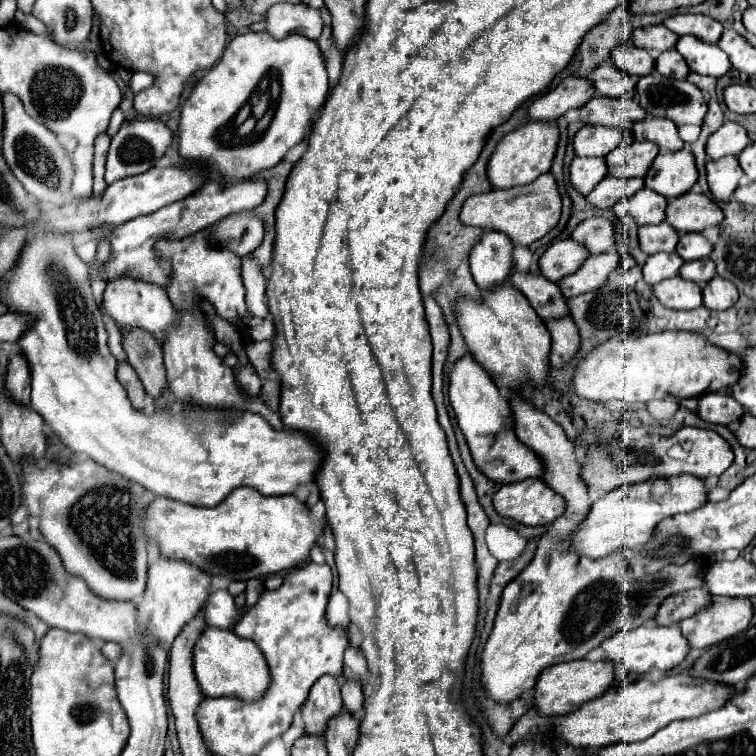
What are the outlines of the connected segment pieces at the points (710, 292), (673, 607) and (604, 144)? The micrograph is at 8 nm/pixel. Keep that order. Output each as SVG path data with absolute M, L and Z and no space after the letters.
M716 276L714 280L710 280L710 284L704 286L702 296L704 296L704 306L708 310L728 310L738 302L736 286L720 276Z
M694 588L694 590L680 592L680 594L672 594L660 606L658 616L656 616L656 624L662 624L662 626L678 624L678 622L698 614L698 610L708 608L710 602L712 602L712 598L704 588Z
M582 126L574 136L576 156L606 156L628 136L622 128L606 128L606 126Z

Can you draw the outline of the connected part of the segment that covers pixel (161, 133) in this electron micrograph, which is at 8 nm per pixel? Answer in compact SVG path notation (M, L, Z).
M148 118L148 120L126 120L118 134L112 138L110 150L108 150L108 162L106 162L106 182L112 184L116 180L142 174L150 170L168 150L172 144L172 130L158 118Z

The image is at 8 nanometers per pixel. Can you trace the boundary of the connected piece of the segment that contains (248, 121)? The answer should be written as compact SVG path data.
M248 32L248 34L240 34L236 36L224 50L224 56L222 60L210 68L202 80L196 84L196 88L192 90L190 98L184 102L182 106L182 116L180 116L180 126L178 126L178 138L180 138L180 154L184 158L190 158L190 160L206 160L208 164L220 168L220 172L228 178L250 178L254 174L258 174L260 170L266 170L266 168L272 168L276 166L284 156L286 152L298 144L300 140L306 138L306 134L310 132L310 126L314 122L314 116L318 116L318 112L322 110L324 102L328 98L328 72L326 72L326 64L322 60L322 52L318 48L318 44L302 34L290 34L282 40L276 40L272 38L268 32Z

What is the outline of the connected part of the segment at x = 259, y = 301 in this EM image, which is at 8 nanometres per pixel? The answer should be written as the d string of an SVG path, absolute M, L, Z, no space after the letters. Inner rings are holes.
M252 254L242 258L242 284L246 288L246 306L254 316L266 318L268 312L268 304L266 304L266 286L268 286L268 278L262 272L262 266L256 262L256 258Z

